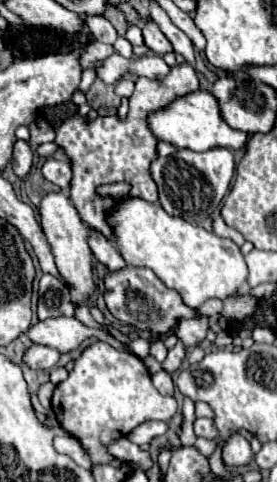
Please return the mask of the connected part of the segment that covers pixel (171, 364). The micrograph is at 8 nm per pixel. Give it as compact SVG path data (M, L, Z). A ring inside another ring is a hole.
M178 341L176 347L168 351L168 357L166 357L166 361L162 363L162 369L168 371L168 373L176 373L176 371L180 369L182 361L184 361L184 355L186 355L184 345L182 345L182 341Z

